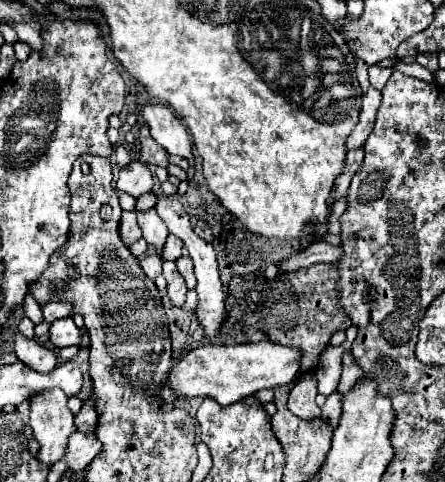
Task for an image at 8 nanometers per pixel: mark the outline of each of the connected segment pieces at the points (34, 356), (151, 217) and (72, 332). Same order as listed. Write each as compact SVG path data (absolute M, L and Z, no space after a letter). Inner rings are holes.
M20 330L14 334L14 352L18 360L38 372L50 372L58 362L54 350L46 350L34 338L24 338Z
M154 208L138 212L138 224L142 228L142 234L144 234L146 242L154 244L156 250L160 252L164 242L166 242L168 230L166 230L166 224L162 222L162 218L158 218L158 212Z
M60 318L50 324L50 342L56 348L80 344L80 330L72 318Z

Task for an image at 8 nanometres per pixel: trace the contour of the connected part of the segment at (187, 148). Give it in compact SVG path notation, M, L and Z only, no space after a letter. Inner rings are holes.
M144 104L142 118L150 128L152 138L168 150L168 154L184 156L192 160L192 142L182 122L164 104Z

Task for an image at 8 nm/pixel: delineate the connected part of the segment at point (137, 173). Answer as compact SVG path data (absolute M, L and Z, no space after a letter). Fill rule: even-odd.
M132 160L128 166L120 168L116 188L120 192L128 192L130 196L138 198L144 192L150 192L152 184L154 184L154 176L152 176L150 168L146 166L146 162Z

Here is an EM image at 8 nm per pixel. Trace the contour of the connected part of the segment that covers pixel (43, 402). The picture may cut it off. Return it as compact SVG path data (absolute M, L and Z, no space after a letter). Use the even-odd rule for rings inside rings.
M48 390L30 400L30 428L40 444L36 458L46 466L52 466L66 454L70 434L78 430L66 404L68 398L62 390Z

